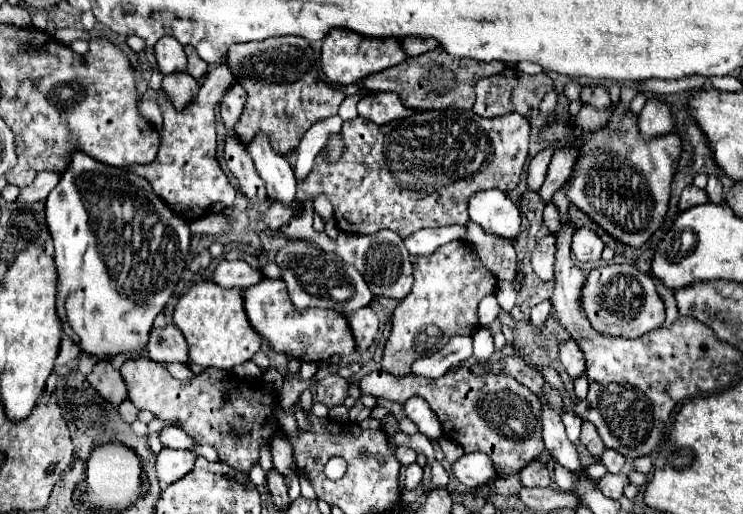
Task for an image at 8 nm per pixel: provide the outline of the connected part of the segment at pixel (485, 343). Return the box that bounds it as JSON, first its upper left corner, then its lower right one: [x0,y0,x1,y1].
[473,327,493,363]

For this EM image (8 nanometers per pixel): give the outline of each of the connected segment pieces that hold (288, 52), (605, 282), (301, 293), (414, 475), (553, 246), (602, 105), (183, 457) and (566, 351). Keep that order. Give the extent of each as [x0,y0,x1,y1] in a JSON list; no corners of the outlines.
[[227,37,345,155],[581,265,665,339],[275,239,373,315],[405,463,423,491],[531,235,557,281],[581,85,611,109],[157,449,195,485],[559,339,585,379]]

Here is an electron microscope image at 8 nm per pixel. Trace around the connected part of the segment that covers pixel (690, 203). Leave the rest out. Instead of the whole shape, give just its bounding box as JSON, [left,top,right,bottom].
[679,185,709,211]

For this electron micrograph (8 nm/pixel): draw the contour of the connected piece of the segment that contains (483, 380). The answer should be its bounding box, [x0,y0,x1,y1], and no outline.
[361,365,545,477]

